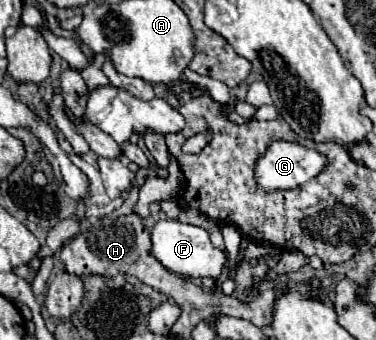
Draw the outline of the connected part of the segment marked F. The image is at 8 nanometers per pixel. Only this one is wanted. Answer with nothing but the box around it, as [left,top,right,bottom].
[151,220,229,280]

